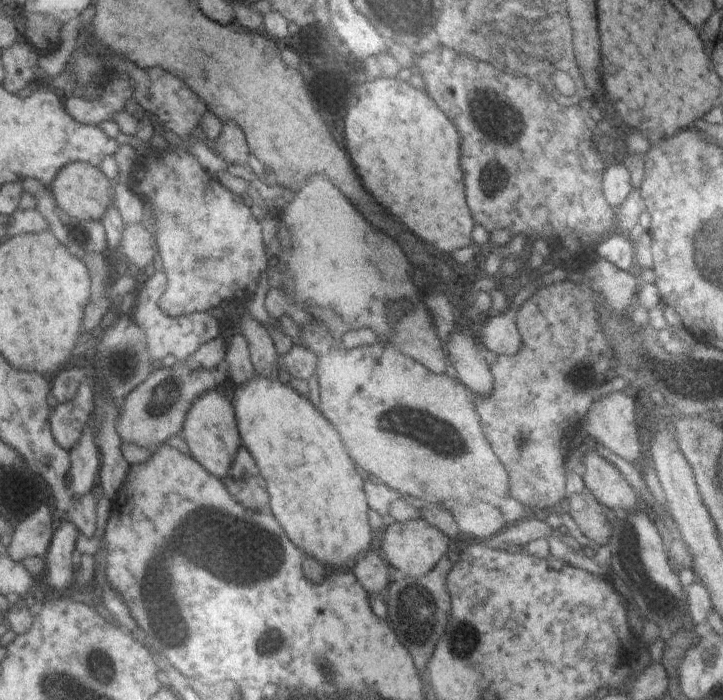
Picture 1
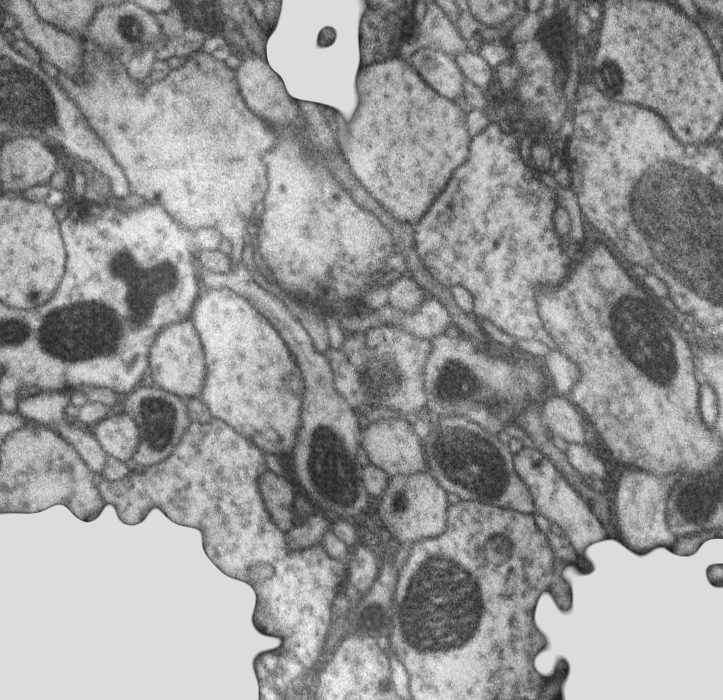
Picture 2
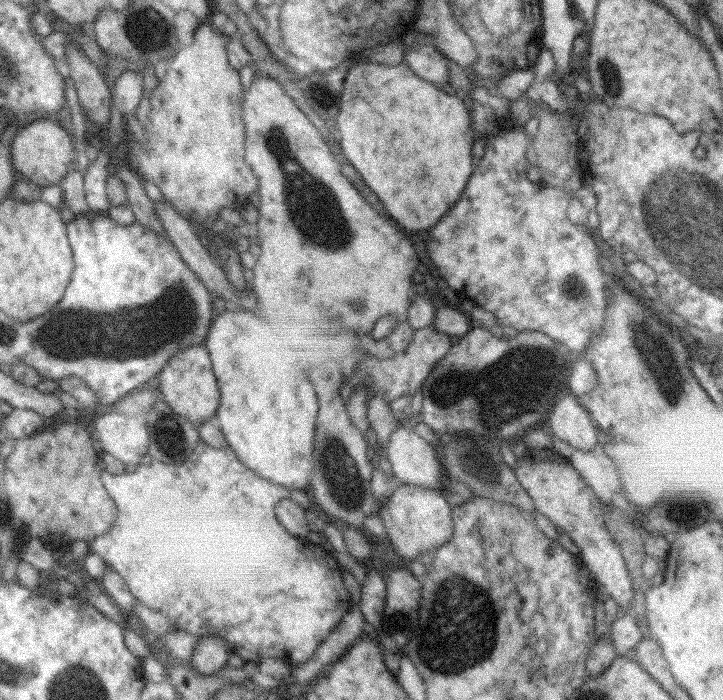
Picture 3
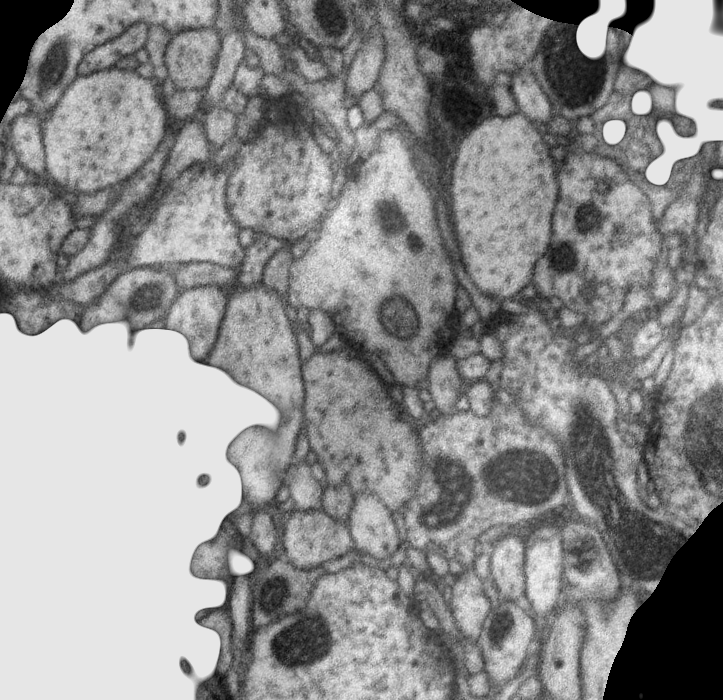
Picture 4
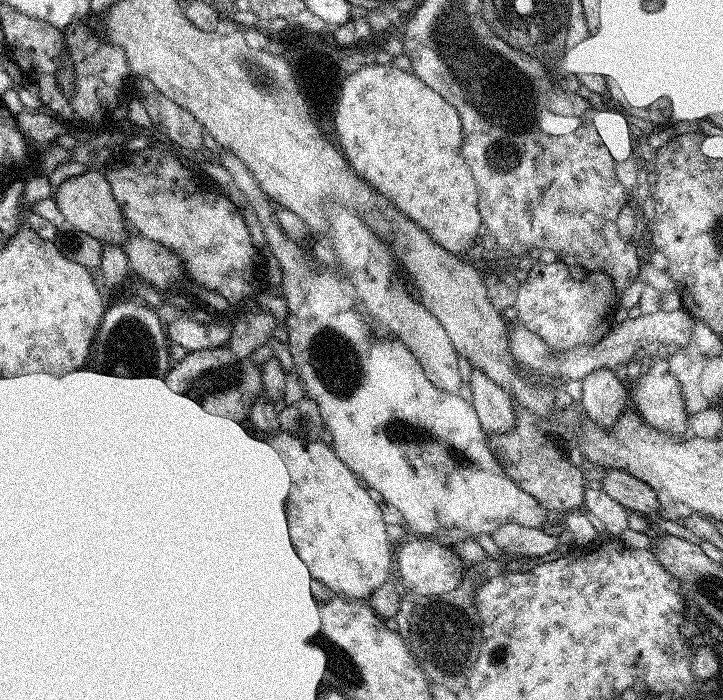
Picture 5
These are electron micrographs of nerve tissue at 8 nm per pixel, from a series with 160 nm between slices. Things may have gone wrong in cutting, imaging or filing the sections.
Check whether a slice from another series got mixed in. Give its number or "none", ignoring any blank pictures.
none

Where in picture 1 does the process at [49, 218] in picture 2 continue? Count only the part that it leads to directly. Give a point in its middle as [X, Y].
[30, 301]

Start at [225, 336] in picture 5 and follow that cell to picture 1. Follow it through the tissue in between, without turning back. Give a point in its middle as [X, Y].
[182, 336]

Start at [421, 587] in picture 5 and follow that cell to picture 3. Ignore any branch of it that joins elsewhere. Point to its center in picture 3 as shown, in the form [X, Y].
[414, 519]

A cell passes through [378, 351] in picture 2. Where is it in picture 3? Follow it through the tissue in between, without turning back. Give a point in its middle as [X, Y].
[405, 373]

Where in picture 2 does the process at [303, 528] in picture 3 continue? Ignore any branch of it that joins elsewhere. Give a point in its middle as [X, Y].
[278, 493]

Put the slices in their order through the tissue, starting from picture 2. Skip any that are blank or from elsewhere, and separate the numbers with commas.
2, 3, 4, 1, 5

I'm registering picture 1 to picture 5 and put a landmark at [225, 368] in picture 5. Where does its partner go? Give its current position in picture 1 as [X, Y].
[220, 360]

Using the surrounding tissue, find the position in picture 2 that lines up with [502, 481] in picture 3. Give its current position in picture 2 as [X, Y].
[507, 488]

